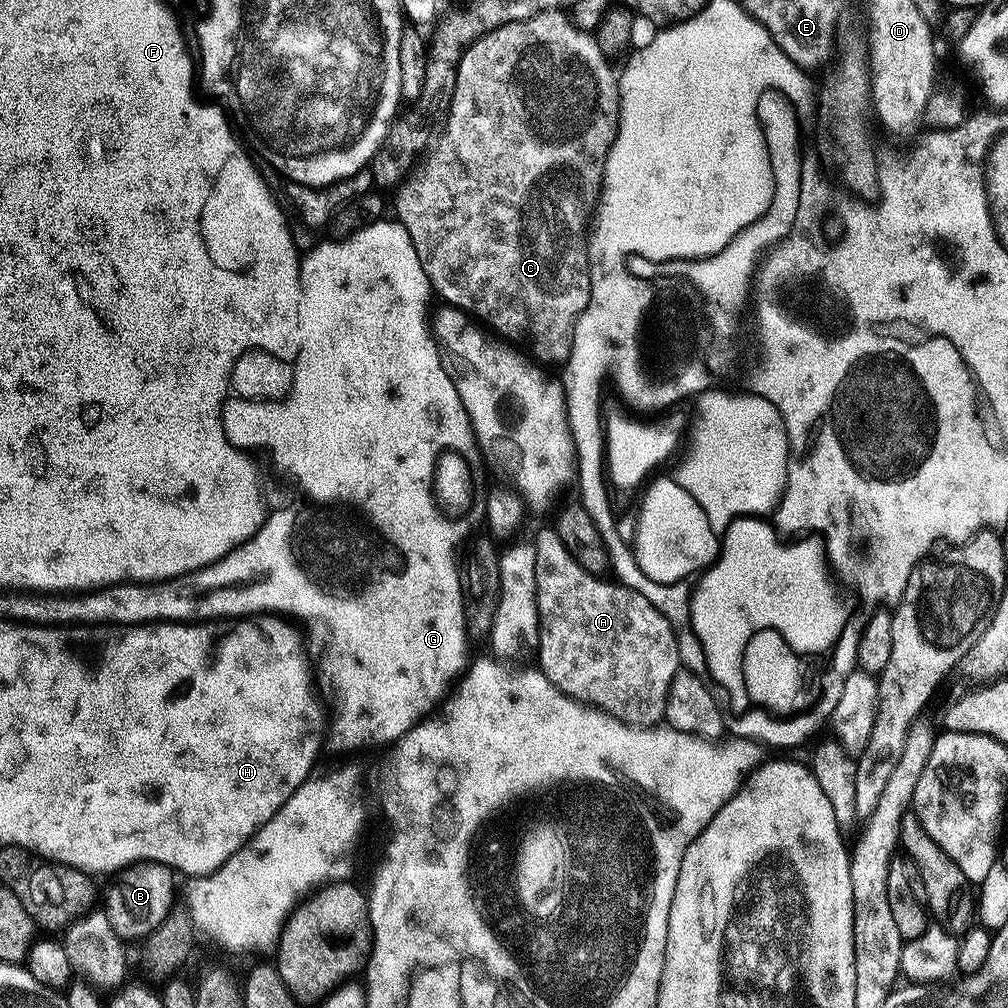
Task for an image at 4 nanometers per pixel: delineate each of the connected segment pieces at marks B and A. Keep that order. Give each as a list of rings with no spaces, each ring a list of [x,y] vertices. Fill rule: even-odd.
[[[141,862],[125,868],[115,877],[112,889],[108,892],[108,924],[115,935],[126,942],[147,938],[160,927],[162,918],[174,906],[172,895],[176,892],[176,880],[173,869],[165,864]],[[173,876],[173,877],[172,877]],[[140,936],[140,937],[139,937]]]
[[[548,526],[536,536],[536,605],[540,615],[540,643],[538,645],[538,657],[540,656],[539,671],[544,673],[544,677],[554,685],[559,692],[565,692],[574,700],[580,701],[594,708],[599,708],[602,712],[609,712],[615,720],[621,720],[623,724],[631,724],[633,728],[651,728],[659,725],[664,720],[664,711],[668,701],[668,691],[672,679],[677,672],[681,671],[682,665],[678,654],[678,642],[676,641],[677,629],[673,628],[672,623],[659,612],[653,604],[647,602],[636,602],[640,604],[624,604],[626,589],[623,583],[613,582],[608,578],[601,578],[595,572],[588,572],[578,561],[566,550],[562,538],[558,538],[555,527]]]

